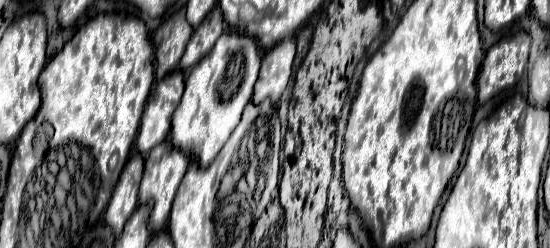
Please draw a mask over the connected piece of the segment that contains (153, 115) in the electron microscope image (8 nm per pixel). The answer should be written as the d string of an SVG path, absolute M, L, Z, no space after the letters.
M174 70L164 76L152 90L136 138L138 152L146 154L156 144L160 144L160 140L166 140L170 132L172 112L176 110L176 104L180 102L180 96L184 92L184 80L184 72Z

